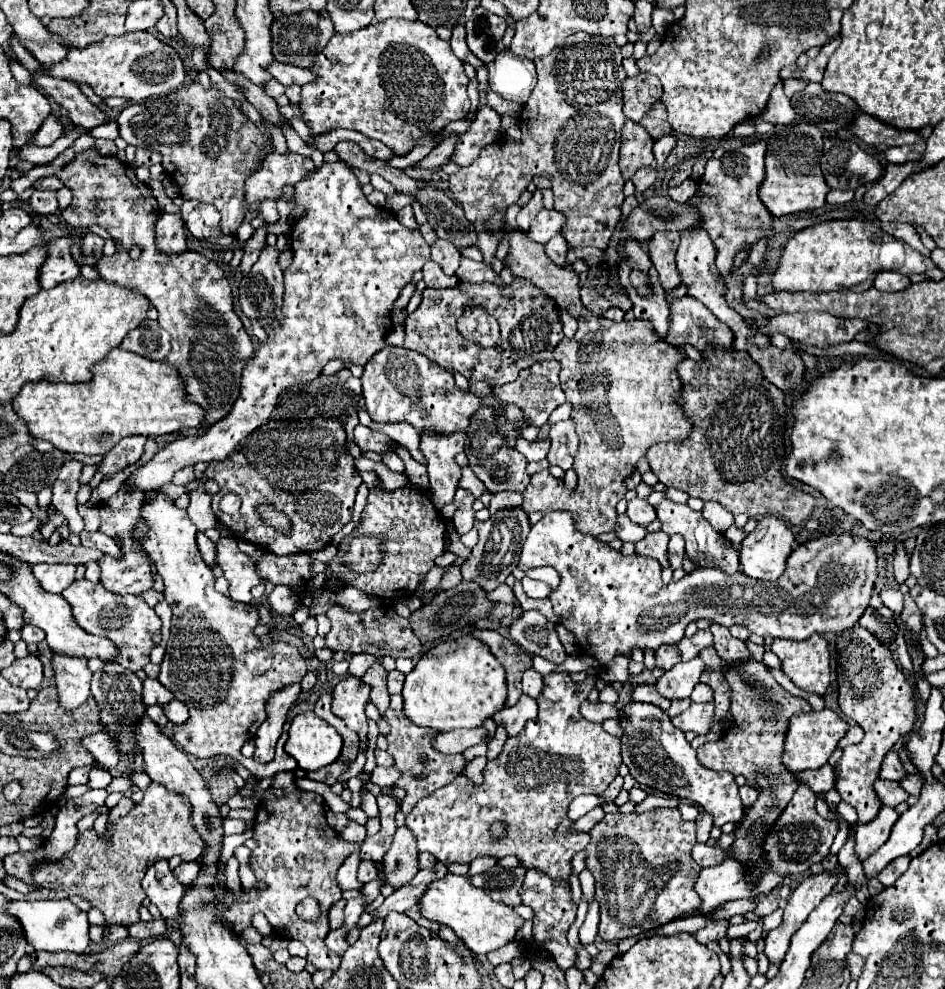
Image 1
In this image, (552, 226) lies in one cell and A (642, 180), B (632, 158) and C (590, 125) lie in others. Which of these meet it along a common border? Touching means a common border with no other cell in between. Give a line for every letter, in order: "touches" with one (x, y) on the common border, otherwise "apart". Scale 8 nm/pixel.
A: apart
B: apart
C: touches (563, 218)

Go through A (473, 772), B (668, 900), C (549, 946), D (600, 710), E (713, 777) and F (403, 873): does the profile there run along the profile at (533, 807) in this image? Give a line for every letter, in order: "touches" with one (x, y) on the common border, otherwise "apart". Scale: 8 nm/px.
A: touches (482, 776)
B: touches (588, 841)
C: touches (546, 873)
D: touches (586, 717)
E: touches (620, 750)
F: touches (414, 836)

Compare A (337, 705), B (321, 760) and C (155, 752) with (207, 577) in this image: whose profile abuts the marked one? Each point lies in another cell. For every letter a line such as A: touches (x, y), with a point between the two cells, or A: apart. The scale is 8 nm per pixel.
A: apart
B: touches (287, 752)
C: touches (180, 747)

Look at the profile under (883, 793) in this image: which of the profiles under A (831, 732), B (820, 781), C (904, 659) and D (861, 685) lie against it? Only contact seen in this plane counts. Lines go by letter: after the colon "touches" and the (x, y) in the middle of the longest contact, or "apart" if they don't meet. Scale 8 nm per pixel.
A: apart
B: apart
C: apart
D: touches (875, 792)

